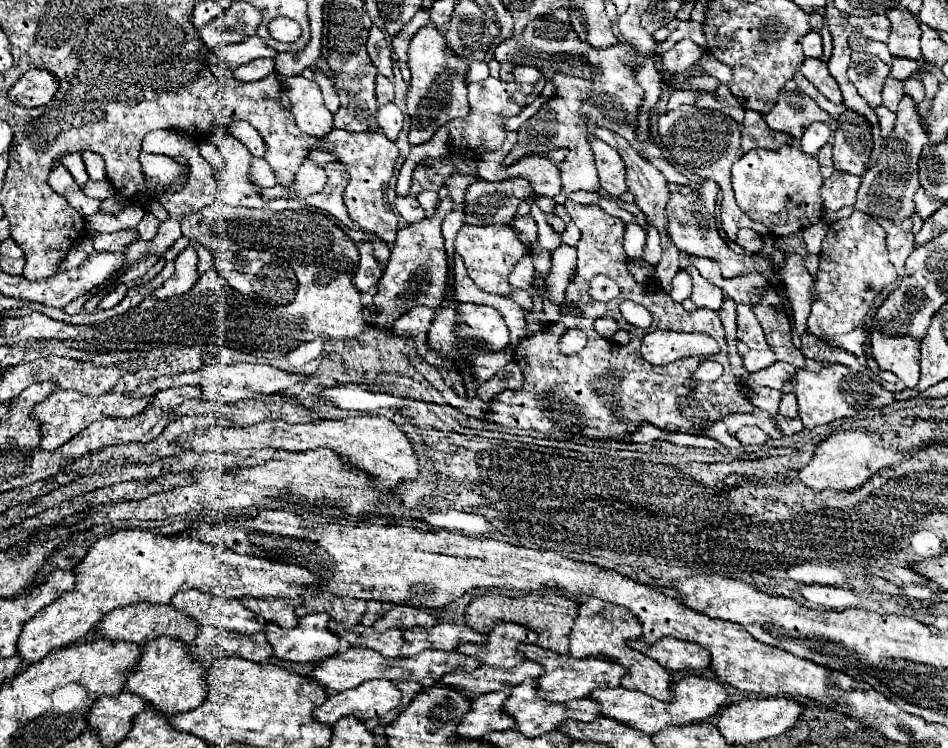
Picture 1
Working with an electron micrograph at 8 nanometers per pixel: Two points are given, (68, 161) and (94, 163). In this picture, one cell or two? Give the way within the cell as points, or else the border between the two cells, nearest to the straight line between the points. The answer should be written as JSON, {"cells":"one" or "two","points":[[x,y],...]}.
{"cells":"two","points":[[81,153],[81,157],[84,161],[89,179]]}

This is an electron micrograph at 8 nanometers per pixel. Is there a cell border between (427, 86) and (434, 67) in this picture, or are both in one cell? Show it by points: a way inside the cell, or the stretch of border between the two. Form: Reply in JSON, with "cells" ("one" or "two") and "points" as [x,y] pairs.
{"cells":"one","points":[[430,77]]}

